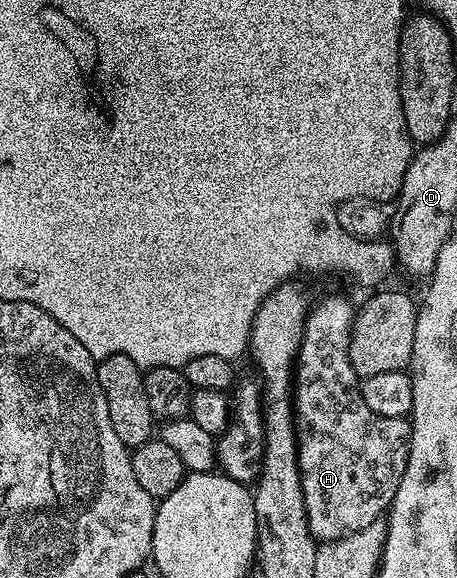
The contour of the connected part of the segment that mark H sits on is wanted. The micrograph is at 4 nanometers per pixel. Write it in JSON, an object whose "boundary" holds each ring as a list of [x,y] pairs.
{"boundary":[[[327,297],[319,306],[312,308],[307,315],[307,326],[303,332],[302,345],[296,357],[296,371],[293,375],[295,388],[293,397],[298,416],[307,423],[307,437],[300,444],[299,451],[299,472],[303,474],[303,498],[305,499],[305,511],[307,512],[307,522],[311,527],[311,533],[316,542],[326,543],[328,541],[339,541],[351,533],[361,531],[365,527],[376,524],[380,520],[379,516],[386,514],[391,508],[391,501],[397,495],[397,487],[405,475],[405,467],[409,459],[411,450],[411,422],[401,417],[387,417],[377,415],[370,410],[363,395],[362,382],[359,374],[352,365],[349,357],[349,343],[351,342],[352,323],[354,321],[355,307],[343,297]]]}

